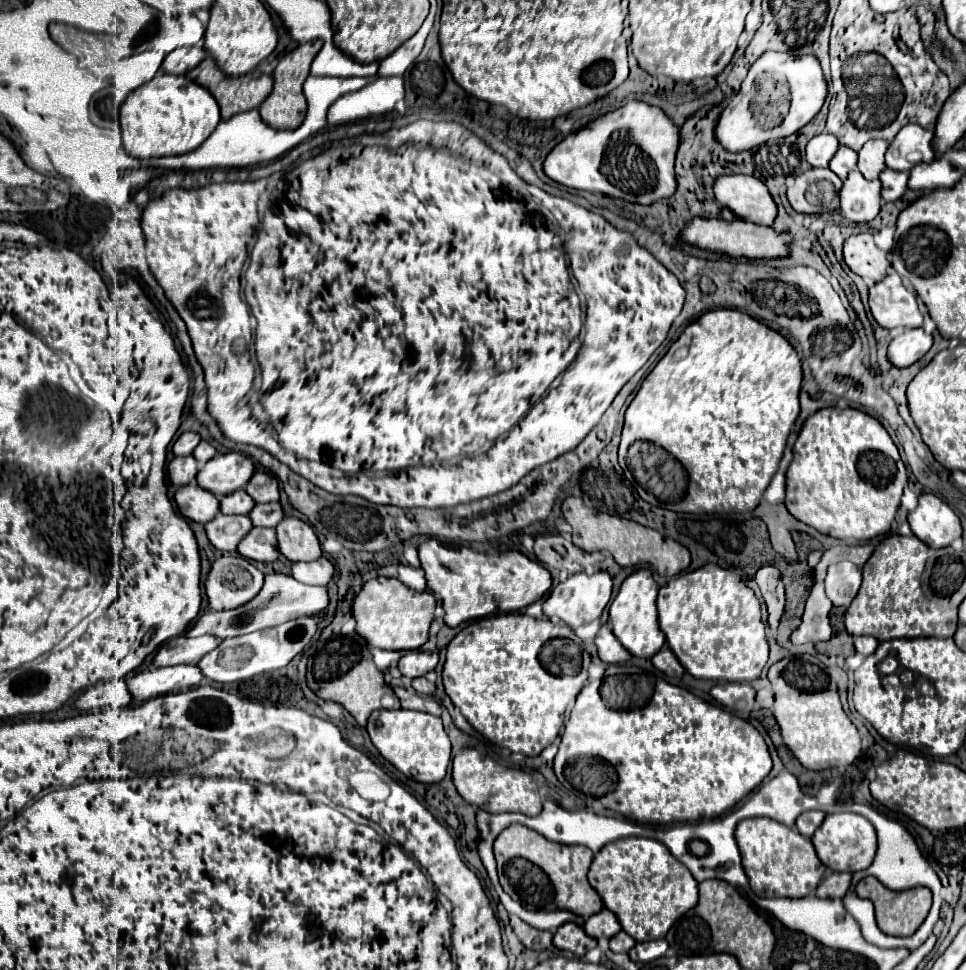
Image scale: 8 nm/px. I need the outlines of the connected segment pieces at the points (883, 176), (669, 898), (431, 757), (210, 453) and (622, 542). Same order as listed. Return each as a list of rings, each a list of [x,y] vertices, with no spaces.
[[[884,169],[880,173],[880,183],[882,183],[882,199],[884,201],[896,201],[902,197],[902,193],[906,191],[906,181],[908,181],[908,173],[900,173],[900,171],[892,171],[892,169]]]
[[[626,837],[610,843],[602,851],[594,855],[594,861],[588,871],[588,881],[590,885],[598,891],[598,895],[604,901],[604,907],[610,909],[622,929],[634,937],[636,941],[646,941],[648,939],[660,939],[668,933],[668,929],[674,925],[678,917],[682,917],[688,909],[692,909],[698,903],[698,881],[692,877],[692,873],[656,839],[646,839],[646,837]]]
[[[378,709],[370,715],[366,729],[380,755],[406,777],[420,783],[438,783],[444,779],[450,763],[450,739],[440,717],[406,709]]]
[[[202,441],[202,443],[194,449],[194,457],[198,459],[200,465],[204,465],[206,461],[210,461],[214,455],[216,455],[216,449],[214,449],[208,441]]]
[[[578,497],[564,499],[562,513],[564,513],[566,521],[572,525],[572,537],[574,537],[576,547],[580,547],[584,551],[608,551],[608,553],[612,553],[616,563],[622,567],[650,563],[658,569],[658,573],[662,577],[666,577],[666,575],[672,577],[672,575],[686,571],[690,565],[690,551],[682,543],[678,543],[670,537],[664,537],[662,533],[658,533],[650,527],[644,527],[636,521],[628,521],[624,517],[608,515],[608,513],[602,513],[594,507],[588,507]]]

